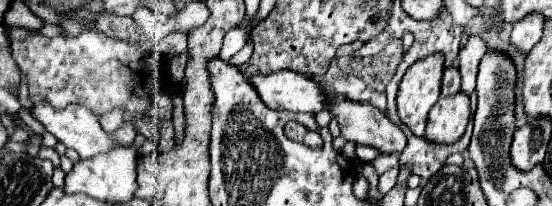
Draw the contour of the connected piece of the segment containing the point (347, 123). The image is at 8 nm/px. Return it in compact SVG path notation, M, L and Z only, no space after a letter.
M341 98L331 100L331 114L341 126L345 140L355 144L369 144L383 154L403 152L407 138L381 110L369 104L355 104Z

